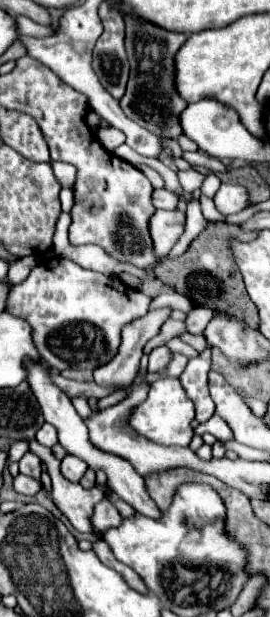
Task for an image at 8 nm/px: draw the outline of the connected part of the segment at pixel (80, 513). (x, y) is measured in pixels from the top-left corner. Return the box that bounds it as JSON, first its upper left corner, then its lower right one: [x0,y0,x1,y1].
[26,438,106,533]

